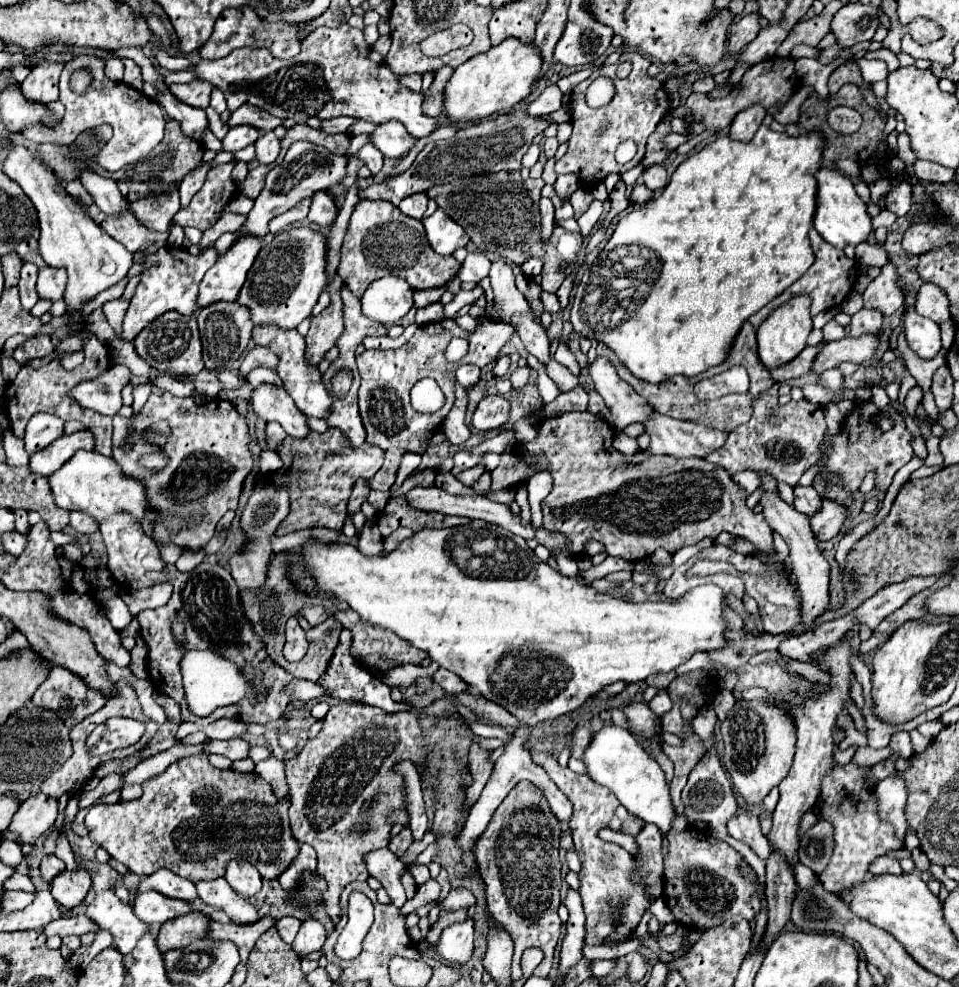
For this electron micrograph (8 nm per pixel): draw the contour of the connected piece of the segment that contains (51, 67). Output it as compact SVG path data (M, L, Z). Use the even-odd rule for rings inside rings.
M42 61L30 69L30 75L22 83L22 91L32 101L50 103L58 99L58 77L62 73L64 63L58 61Z

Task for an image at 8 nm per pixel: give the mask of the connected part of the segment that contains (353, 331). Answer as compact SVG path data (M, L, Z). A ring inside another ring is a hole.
M346 285L342 287L342 301L344 301L344 333L336 343L336 347L340 349L340 355L330 363L328 371L324 373L324 385L328 385L328 387L330 387L330 377L340 367L350 367L354 371L354 367L356 367L356 359L354 359L356 345L360 345L368 335L376 335L376 337L388 335L384 325L378 325L378 323L370 321L368 317L362 317L360 299L354 297Z

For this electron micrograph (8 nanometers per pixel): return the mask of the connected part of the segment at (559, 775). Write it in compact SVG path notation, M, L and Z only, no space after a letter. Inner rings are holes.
M534 753L534 761L538 761L538 765L542 765L550 773L550 779L574 803L570 833L582 863L580 897L584 901L586 913L586 945L618 945L628 941L638 927L644 911L650 909L656 899L648 895L648 885L634 883L634 875L638 873L634 857L618 843L608 843L598 837L598 831L608 827L610 819L614 817L614 811L620 805L618 799L608 789L594 785L588 775L578 775L572 773L568 767L558 767L554 755Z

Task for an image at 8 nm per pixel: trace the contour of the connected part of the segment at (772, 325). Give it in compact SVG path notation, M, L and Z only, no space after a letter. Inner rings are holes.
M804 295L792 297L790 303L780 305L760 327L758 327L758 357L768 367L780 367L788 361L792 361L804 347L806 339L812 331L812 319L810 319L810 299Z

